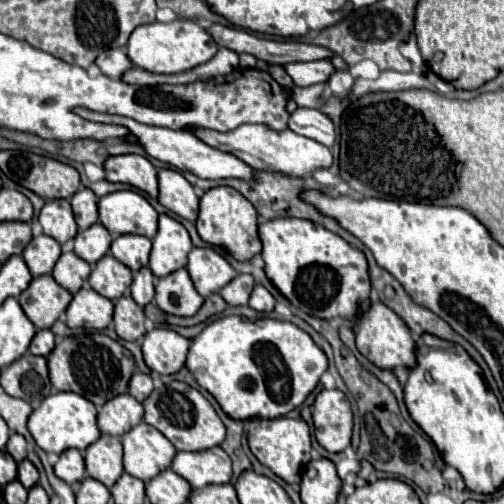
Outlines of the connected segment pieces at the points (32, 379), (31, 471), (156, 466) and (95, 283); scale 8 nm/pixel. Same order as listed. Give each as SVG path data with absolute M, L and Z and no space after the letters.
M31 352L23 354L11 366L1 370L1 386L9 396L21 398L33 408L39 408L43 398L51 394L47 358L33 356Z
M25 458L21 464L19 464L19 470L17 470L17 480L25 486L25 488L31 488L37 484L39 476L37 476L37 468Z
M145 422L131 428L121 440L125 448L125 472L143 482L149 482L163 470L171 468L173 456L177 454L175 446L157 428Z
M105 254L93 266L89 276L91 288L109 300L121 298L131 286L131 282L133 282L133 272L125 264L115 260L111 254Z

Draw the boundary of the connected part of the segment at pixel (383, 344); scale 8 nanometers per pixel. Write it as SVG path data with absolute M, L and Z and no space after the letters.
M373 302L369 310L361 314L361 320L357 318L355 344L357 344L357 350L379 368L395 370L395 368L411 368L415 364L415 342L409 334L407 324L381 302Z

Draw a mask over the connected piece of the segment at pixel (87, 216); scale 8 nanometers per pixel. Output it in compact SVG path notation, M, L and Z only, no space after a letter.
M81 188L79 192L75 192L73 198L71 198L71 206L73 206L73 214L75 214L79 228L85 230L99 220L99 216L97 216L97 196L89 188Z

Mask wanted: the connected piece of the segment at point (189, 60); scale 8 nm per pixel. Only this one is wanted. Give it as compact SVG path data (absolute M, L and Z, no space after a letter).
M177 18L169 24L163 22L153 22L139 26L127 44L127 56L131 62L139 68L145 68L155 74L179 74L185 70L191 70L199 64L209 62L217 54L217 42L209 36L209 32L199 26L195 20L183 20Z

